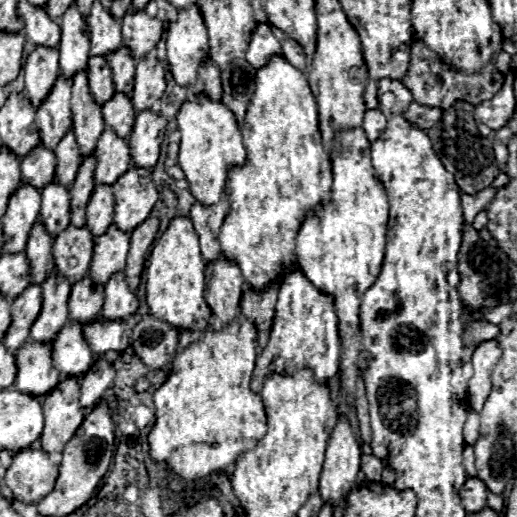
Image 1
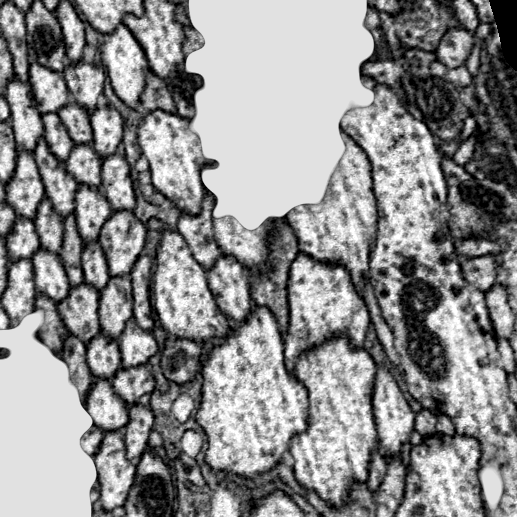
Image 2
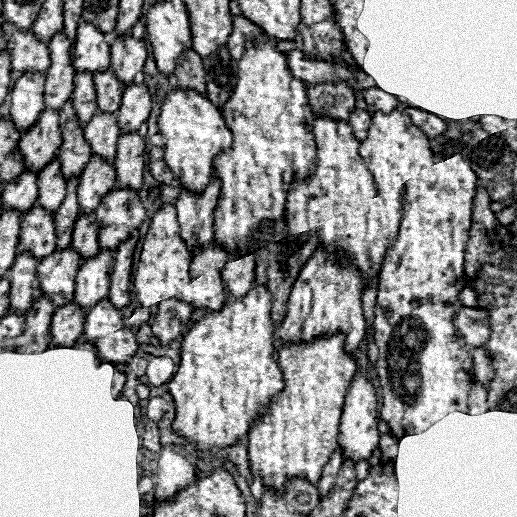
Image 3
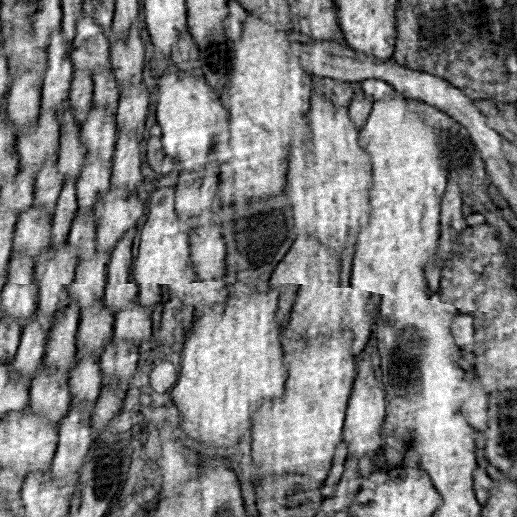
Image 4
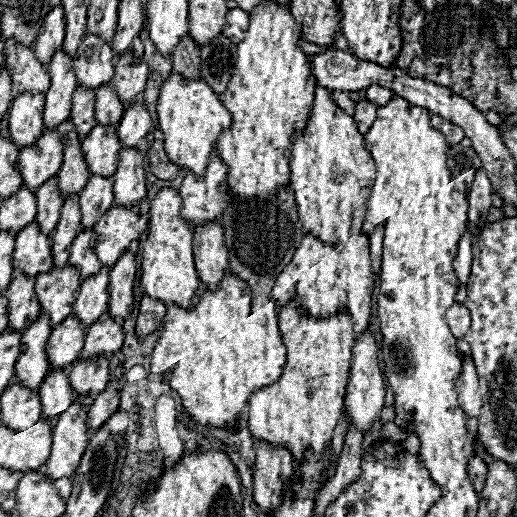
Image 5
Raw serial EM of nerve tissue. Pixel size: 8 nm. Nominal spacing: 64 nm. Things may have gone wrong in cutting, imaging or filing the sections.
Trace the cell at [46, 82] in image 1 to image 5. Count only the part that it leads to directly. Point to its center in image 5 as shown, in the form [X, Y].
[25, 120]

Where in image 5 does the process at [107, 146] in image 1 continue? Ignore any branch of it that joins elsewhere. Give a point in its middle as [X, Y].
[97, 197]

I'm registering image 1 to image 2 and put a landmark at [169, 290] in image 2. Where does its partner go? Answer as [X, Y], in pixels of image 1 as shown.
[164, 264]

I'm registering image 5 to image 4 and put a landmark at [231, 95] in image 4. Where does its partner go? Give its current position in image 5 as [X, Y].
[234, 104]

